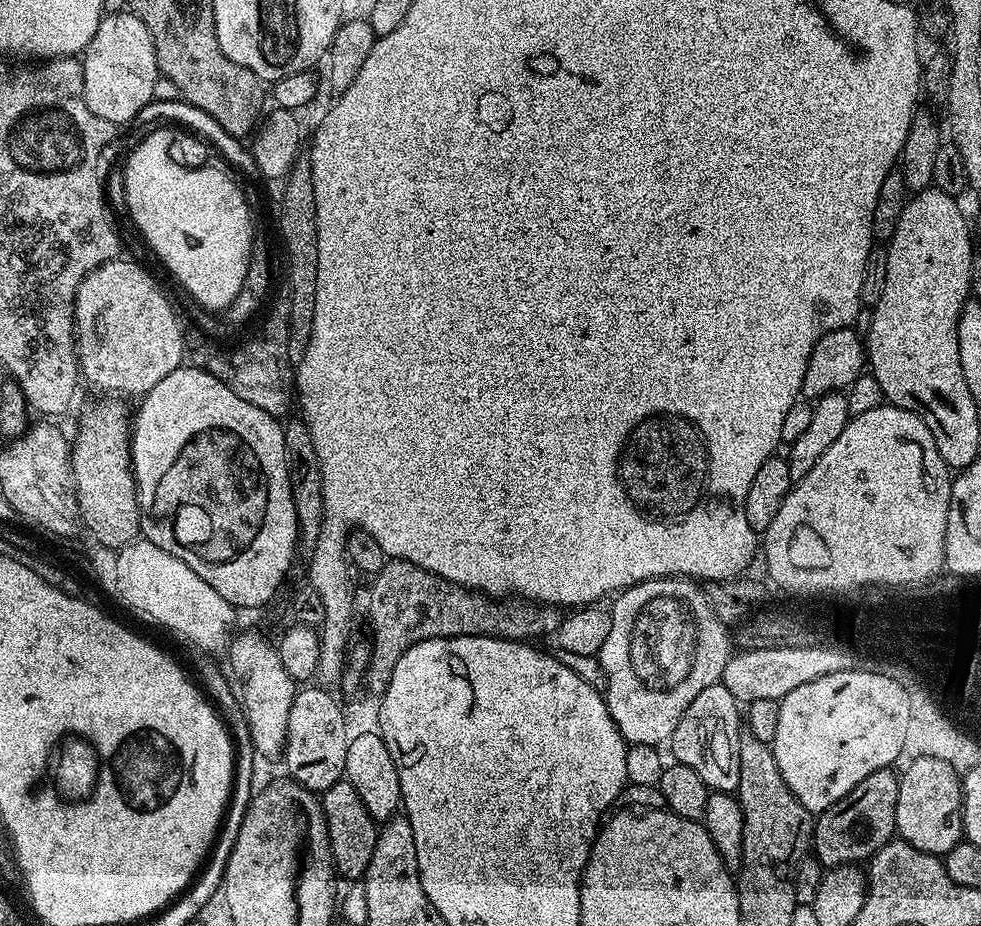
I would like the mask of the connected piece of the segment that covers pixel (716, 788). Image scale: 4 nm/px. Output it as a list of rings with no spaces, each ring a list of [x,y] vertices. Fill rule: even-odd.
[[[723,682],[714,686],[706,686],[694,702],[682,714],[678,726],[674,730],[670,747],[675,763],[690,766],[702,782],[712,792],[735,793],[740,787],[738,774],[740,773],[740,734],[742,731],[742,708],[726,690]]]

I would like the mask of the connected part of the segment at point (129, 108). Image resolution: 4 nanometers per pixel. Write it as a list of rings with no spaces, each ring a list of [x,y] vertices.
[[[131,10],[104,15],[98,30],[94,30],[94,38],[90,38],[82,53],[82,63],[86,106],[90,106],[98,118],[106,118],[106,122],[131,125],[136,115],[157,95],[160,67],[156,62],[154,42],[150,30],[146,30],[146,22]]]

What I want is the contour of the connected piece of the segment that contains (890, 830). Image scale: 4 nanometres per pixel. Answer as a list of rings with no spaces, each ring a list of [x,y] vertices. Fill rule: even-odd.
[[[892,768],[874,770],[874,774],[870,774],[870,778],[862,778],[850,794],[815,817],[811,847],[815,859],[825,869],[838,868],[842,864],[859,865],[896,836],[900,776],[894,773]]]

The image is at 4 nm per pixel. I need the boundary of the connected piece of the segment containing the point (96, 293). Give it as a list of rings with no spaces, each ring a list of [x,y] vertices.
[[[117,258],[115,260],[111,260],[110,262],[106,262],[102,266],[98,266],[93,270],[90,275],[86,277],[86,279],[82,282],[82,286],[78,290],[78,294],[76,295],[76,347],[78,349],[78,372],[81,377],[84,376],[86,379],[88,379],[88,384],[92,388],[97,388],[100,392],[109,392],[107,395],[112,398],[129,398],[128,396],[136,396],[135,398],[143,397],[144,393],[149,392],[150,389],[152,389],[154,386],[158,386],[158,382],[162,382],[162,378],[166,378],[166,374],[170,374],[173,370],[180,367],[178,363],[176,363],[176,351],[174,350],[177,346],[177,340],[174,339],[175,335],[175,324],[172,320],[172,314],[175,311],[175,307],[170,301],[167,300],[166,297],[164,297],[164,292],[162,289],[159,288],[158,285],[156,285],[156,280],[154,277],[151,276],[150,273],[147,272],[146,269],[143,268],[140,264],[135,264],[132,260],[124,260],[125,258]]]

